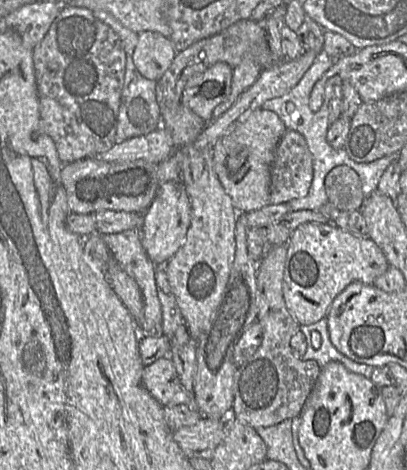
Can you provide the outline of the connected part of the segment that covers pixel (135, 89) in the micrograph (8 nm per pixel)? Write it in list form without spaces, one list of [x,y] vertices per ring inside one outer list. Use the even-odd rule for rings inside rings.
[[[126,56],[126,69],[117,118],[115,141],[122,143],[162,127],[156,100],[157,81],[144,78],[136,70],[132,56]]]

